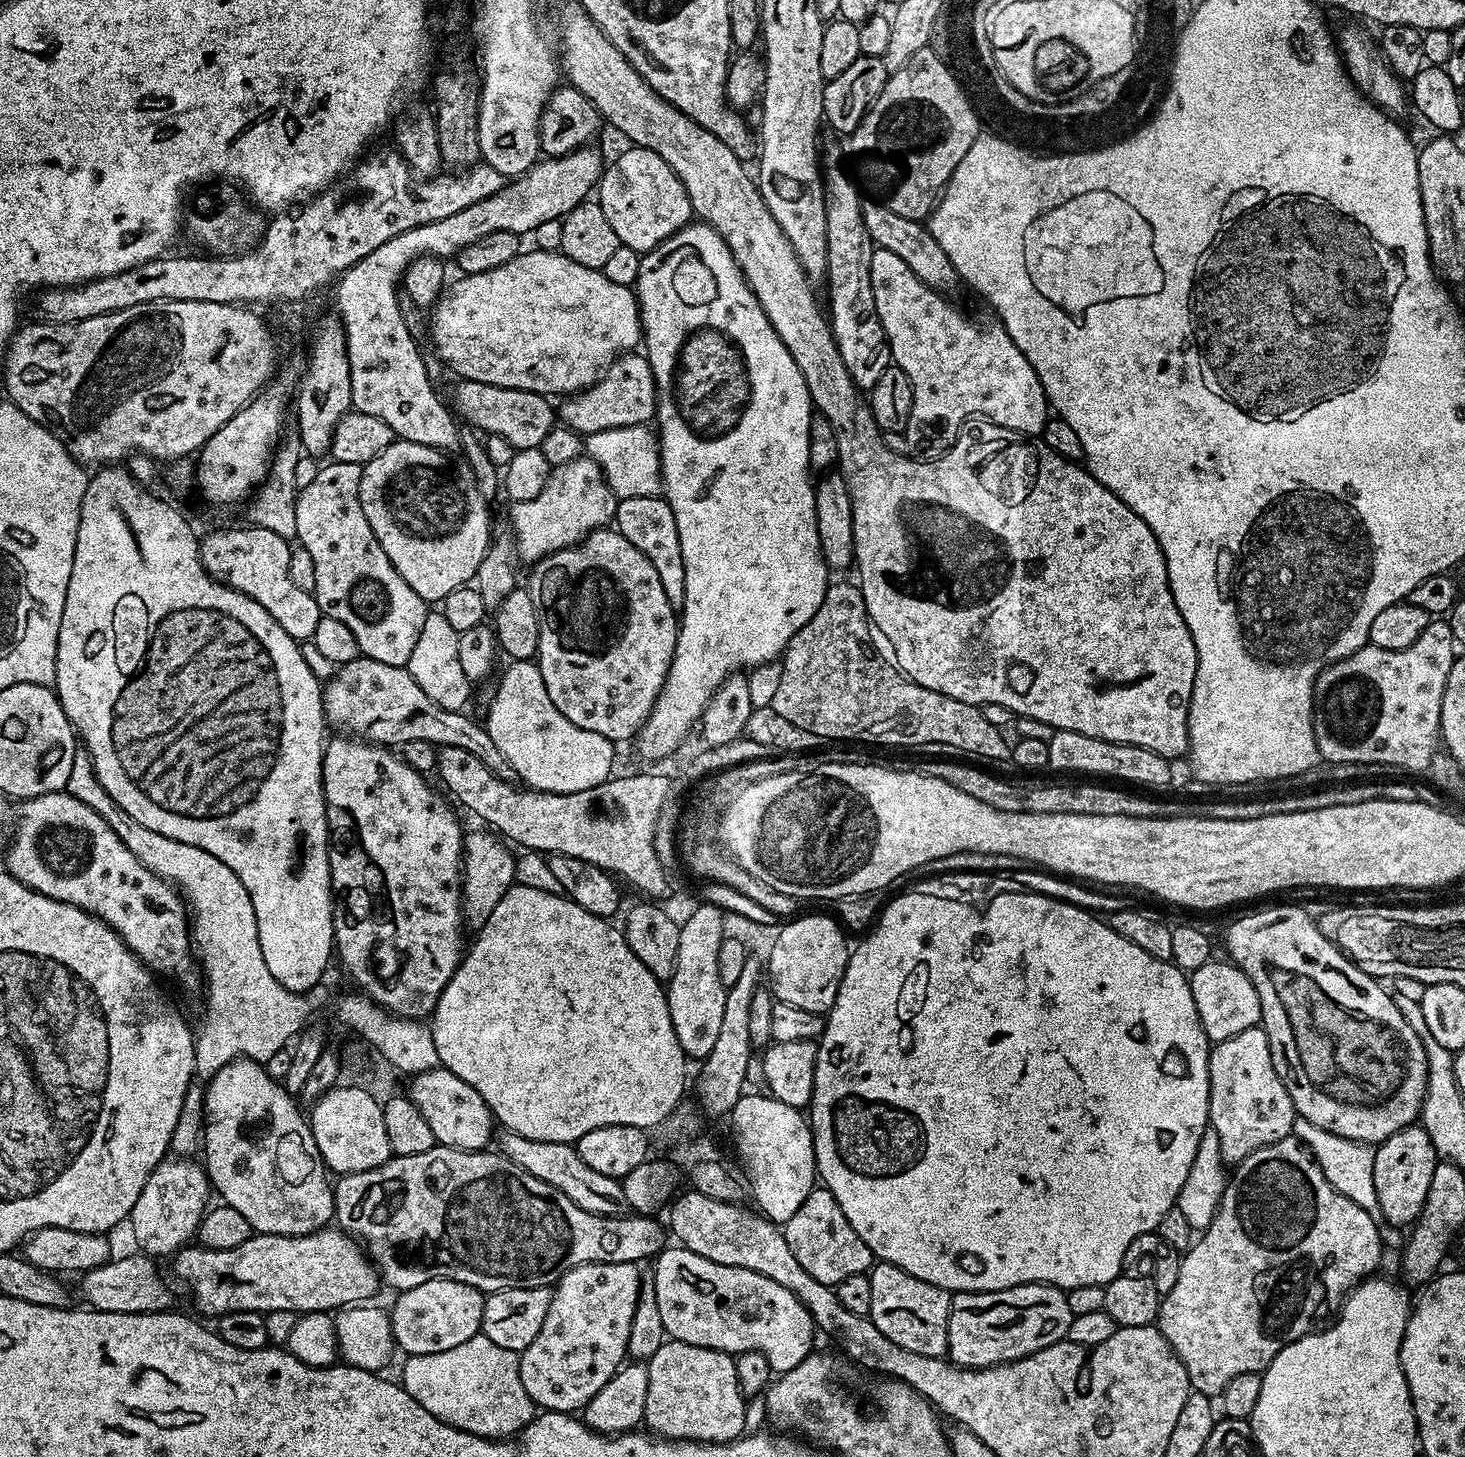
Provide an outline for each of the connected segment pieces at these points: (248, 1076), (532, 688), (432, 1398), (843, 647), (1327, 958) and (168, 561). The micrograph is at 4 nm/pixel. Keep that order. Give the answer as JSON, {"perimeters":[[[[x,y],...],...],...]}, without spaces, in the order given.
{"perimeters":[[[[237,1059],[222,1066],[212,1080],[207,1081],[205,1092],[202,1092],[202,1107],[206,1113],[204,1122],[204,1134],[202,1137],[202,1163],[204,1171],[208,1173],[208,1183],[221,1197],[223,1203],[229,1204],[246,1222],[250,1222],[253,1233],[259,1234],[278,1234],[279,1236],[305,1236],[311,1232],[317,1232],[319,1228],[325,1227],[334,1216],[334,1188],[331,1183],[324,1181],[326,1169],[323,1160],[318,1154],[318,1146],[314,1142],[311,1123],[300,1113],[300,1108],[295,1104],[293,1093],[284,1087],[281,1081],[270,1078],[270,1074],[264,1069],[263,1063],[257,1063],[255,1060]]],[[[512,660],[508,673],[500,680],[488,707],[487,730],[517,777],[537,792],[577,792],[590,790],[613,775],[617,745],[574,726],[546,694],[539,663],[532,660]]],[[[483,1333],[438,1354],[405,1359],[401,1385],[440,1421],[490,1440],[515,1437],[535,1419],[536,1407],[522,1385],[519,1353],[503,1349]]],[[[852,582],[852,584],[829,583],[822,606],[818,606],[814,618],[810,618],[810,622],[806,622],[806,626],[802,626],[802,630],[798,630],[798,634],[794,634],[794,638],[790,638],[788,647],[782,653],[782,679],[779,682],[778,690],[774,693],[772,709],[777,711],[778,714],[782,714],[782,717],[786,718],[787,721],[794,722],[796,726],[804,730],[810,730],[811,734],[816,734],[825,741],[865,740],[868,744],[945,744],[948,748],[957,748],[958,751],[965,752],[968,755],[965,757],[975,758],[977,761],[1007,761],[1012,754],[1010,740],[1004,737],[1005,733],[1002,729],[994,726],[994,722],[986,722],[986,714],[983,707],[967,704],[966,702],[958,702],[946,694],[938,694],[934,690],[926,690],[926,686],[918,686],[901,670],[896,661],[894,646],[890,646],[890,638],[886,638],[886,634],[882,634],[882,630],[878,630],[876,623],[868,616],[864,596],[860,593],[859,583],[856,582]]],[[[1280,904],[1277,908],[1264,908],[1261,912],[1240,916],[1228,928],[1228,952],[1232,955],[1229,956],[1231,963],[1242,969],[1258,990],[1260,1024],[1270,1042],[1274,1070],[1278,1070],[1278,1078],[1282,1078],[1300,1120],[1314,1122],[1314,1126],[1322,1126],[1322,1130],[1330,1130],[1330,1134],[1338,1134],[1342,1138],[1350,1138],[1373,1146],[1380,1145],[1383,1140],[1390,1138],[1398,1130],[1413,1127],[1417,1123],[1420,1110],[1424,1107],[1424,1095],[1428,1085],[1428,1055],[1420,1035],[1414,1030],[1414,1026],[1410,1026],[1402,1010],[1398,1010],[1393,993],[1391,991],[1388,993],[1380,985],[1383,983],[1377,977],[1363,972],[1336,945],[1329,942],[1326,934],[1322,934],[1314,916],[1311,916],[1306,909],[1295,908],[1292,904]]],[[[100,466],[89,475],[86,494],[82,498],[82,510],[78,518],[78,538],[74,546],[74,570],[70,570],[70,586],[66,590],[66,606],[62,610],[62,626],[58,630],[58,654],[56,655],[56,683],[54,691],[60,699],[62,710],[66,718],[72,723],[72,727],[83,747],[87,749],[89,758],[93,762],[97,780],[105,788],[110,796],[122,810],[130,814],[135,822],[140,822],[149,830],[157,834],[166,835],[167,838],[176,839],[178,842],[189,843],[200,850],[206,850],[219,861],[224,862],[241,879],[243,886],[249,892],[253,902],[254,918],[257,919],[258,943],[261,946],[262,957],[266,962],[274,978],[278,980],[290,992],[306,994],[315,984],[325,979],[324,971],[328,968],[328,959],[334,956],[334,937],[332,935],[332,875],[330,874],[330,862],[328,861],[328,812],[324,809],[324,749],[326,747],[326,723],[324,719],[324,693],[322,680],[311,672],[302,656],[300,644],[254,598],[242,594],[238,590],[228,587],[227,584],[215,580],[212,575],[202,566],[200,561],[200,540],[192,529],[192,524],[172,504],[151,496],[149,489],[134,479],[131,472],[124,466]]]]}

